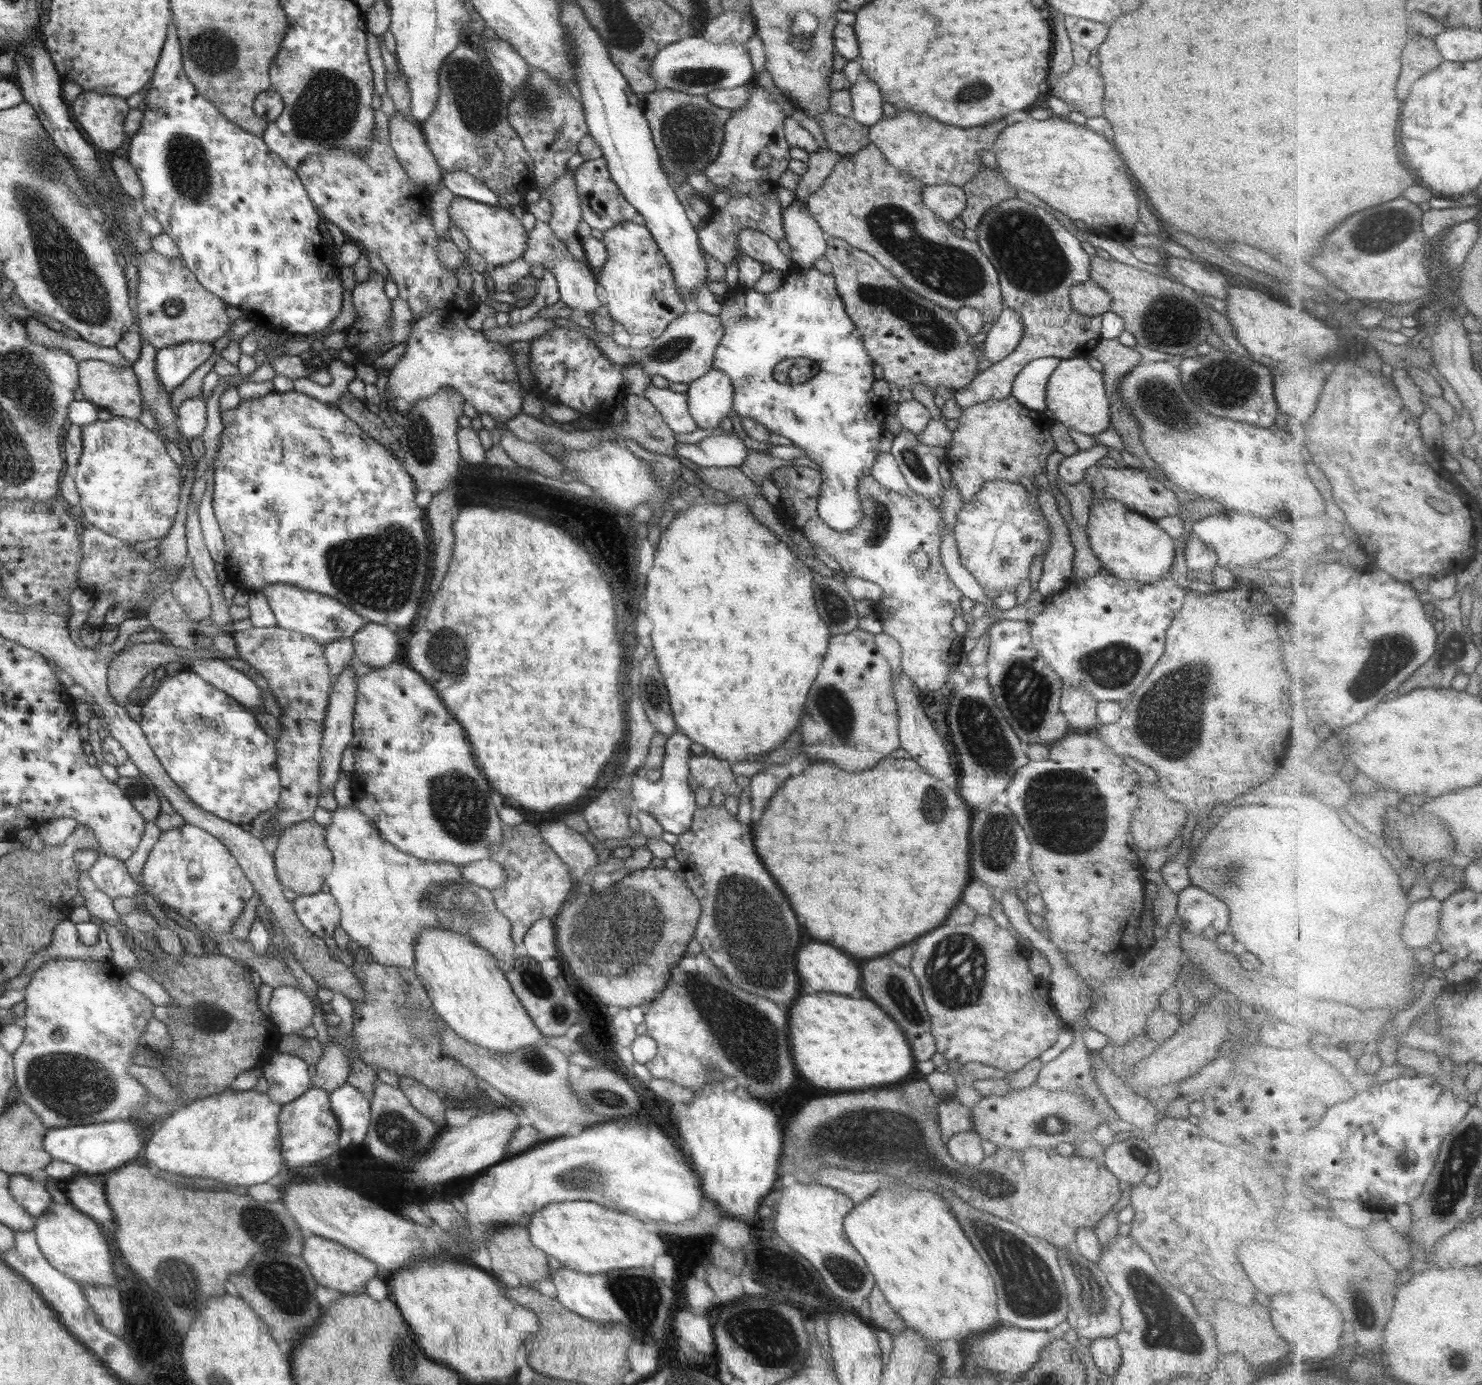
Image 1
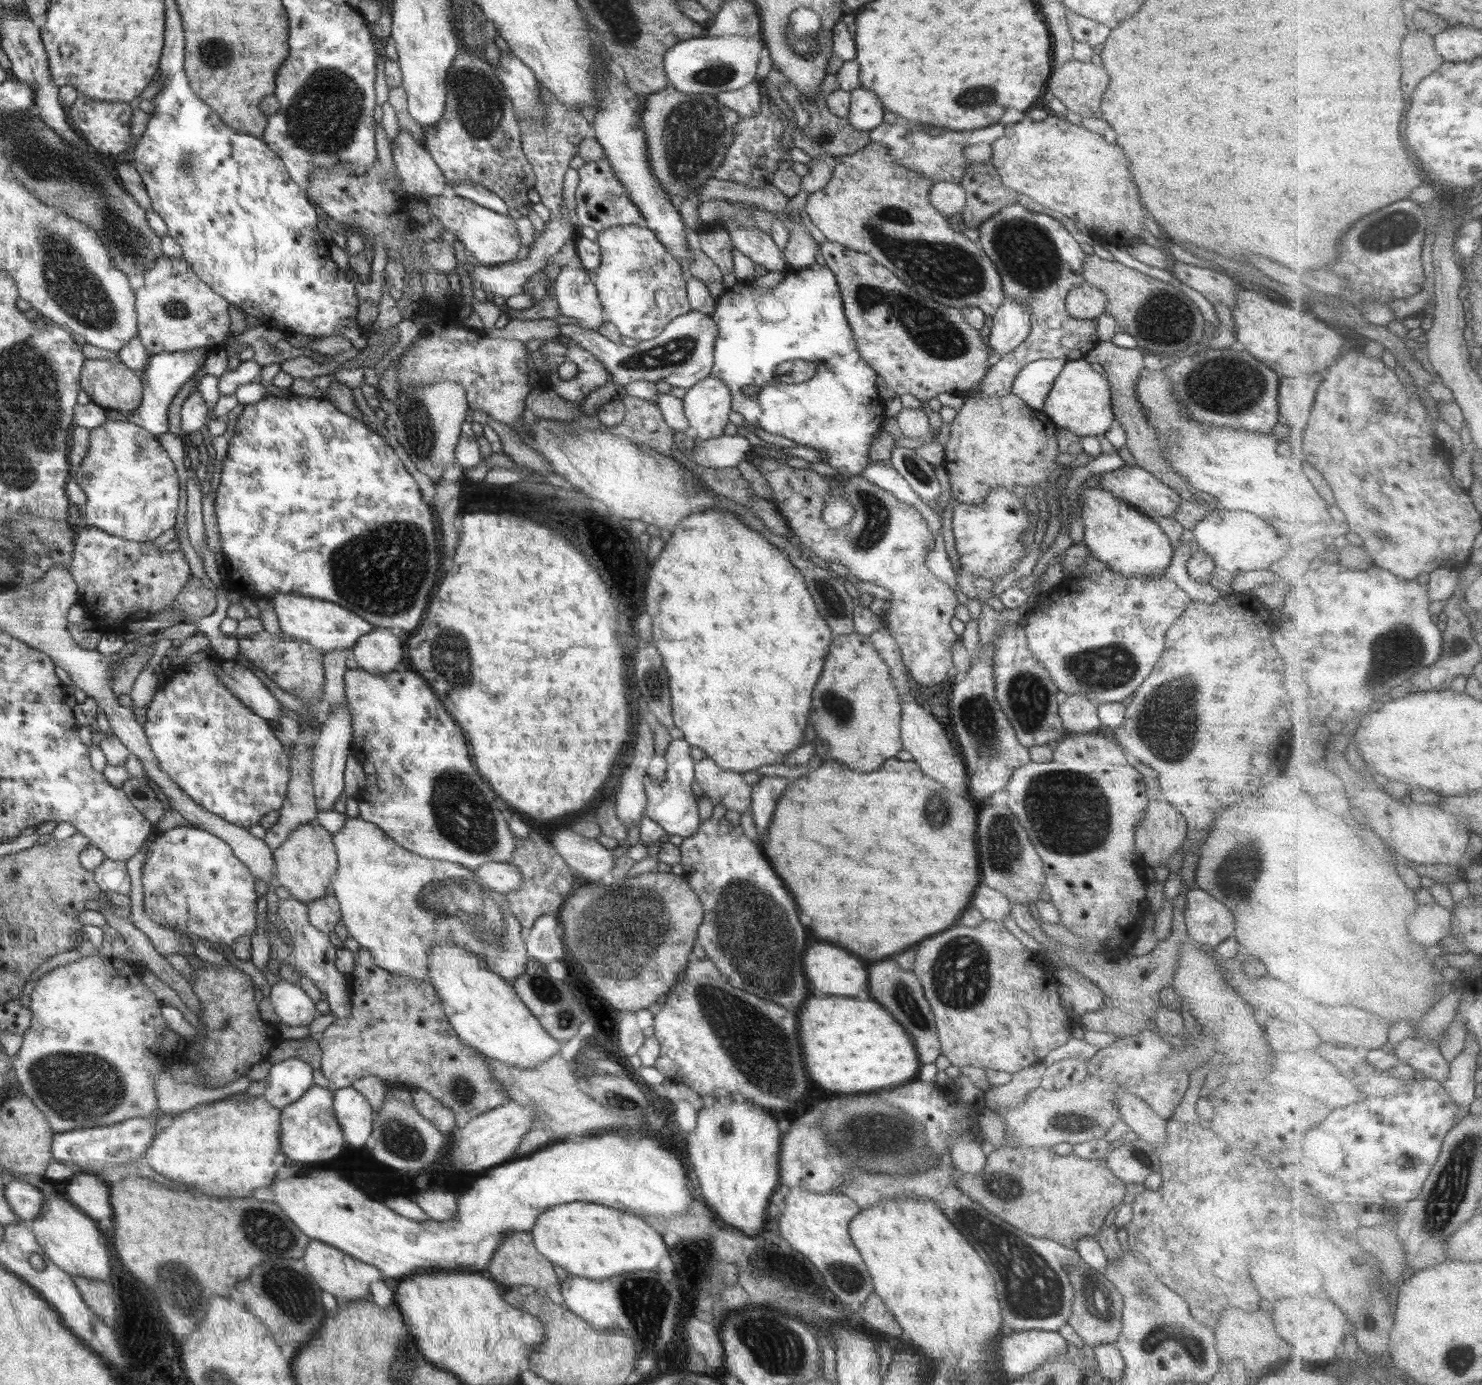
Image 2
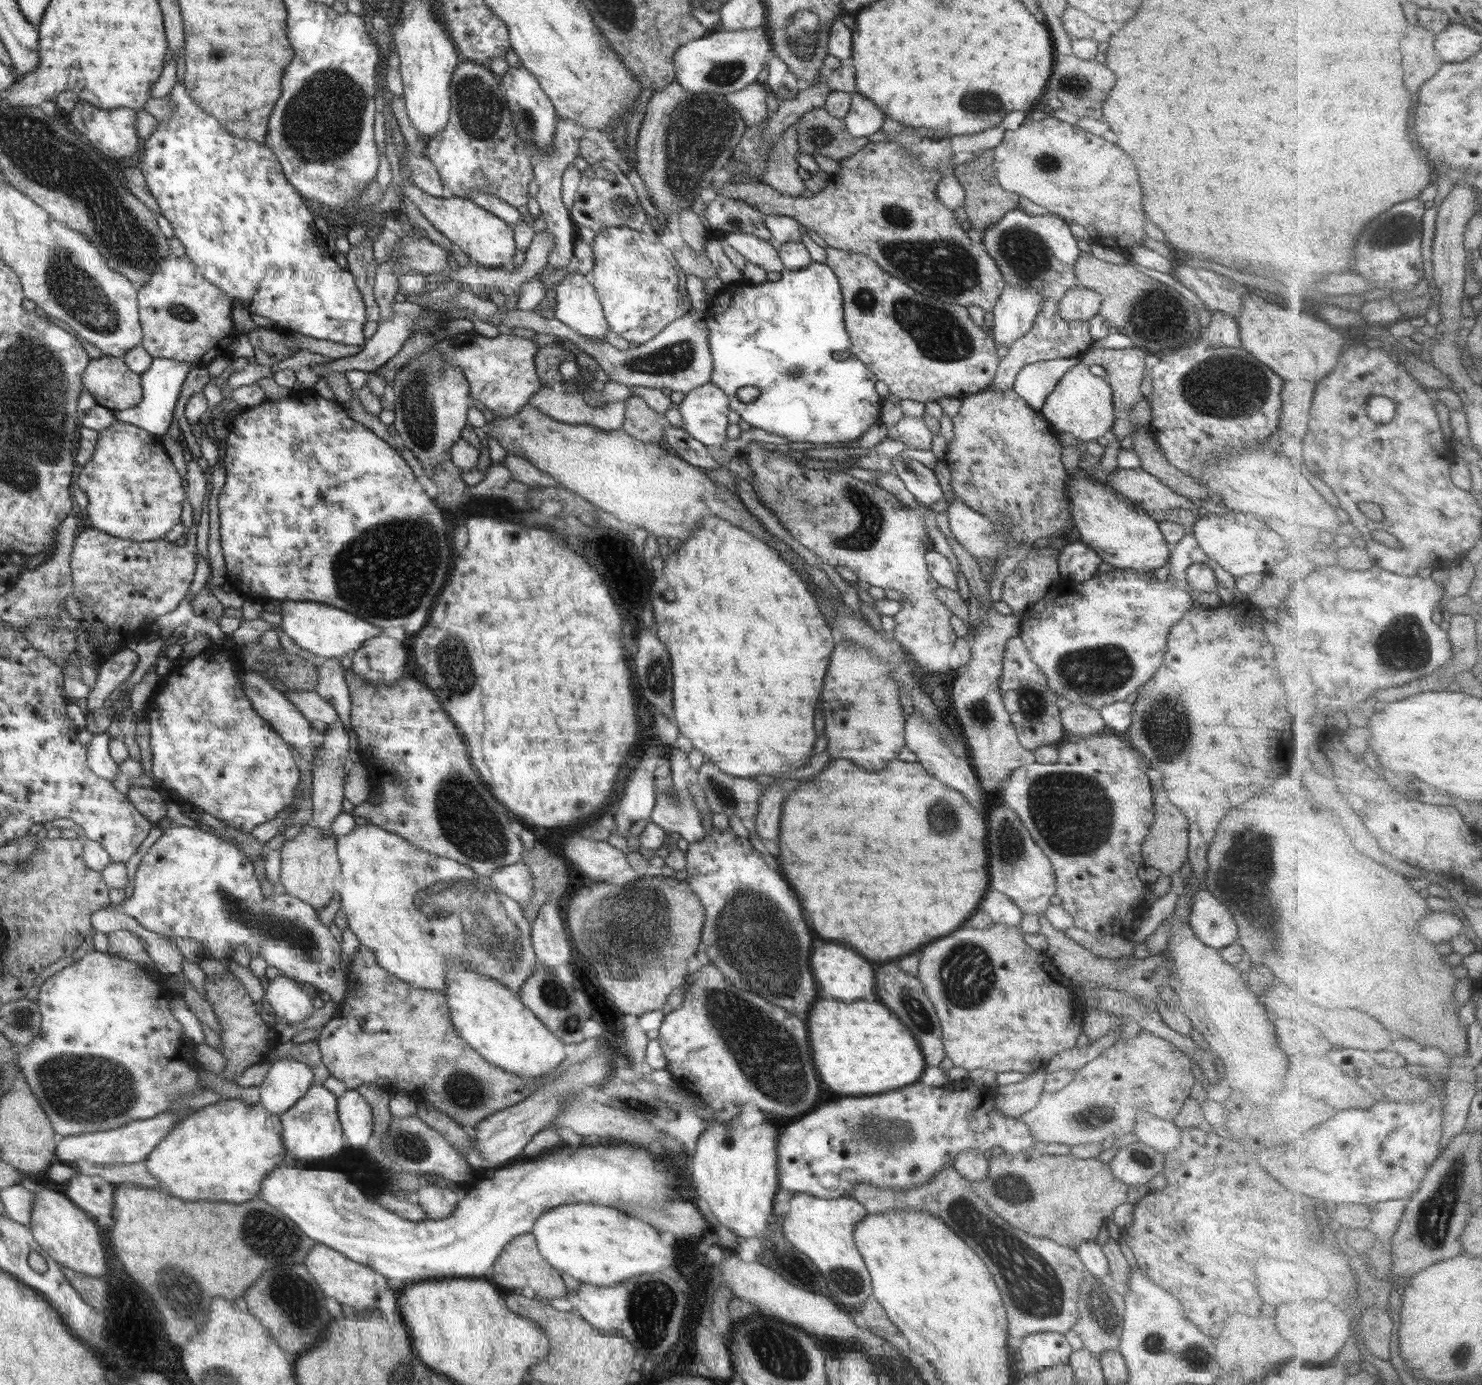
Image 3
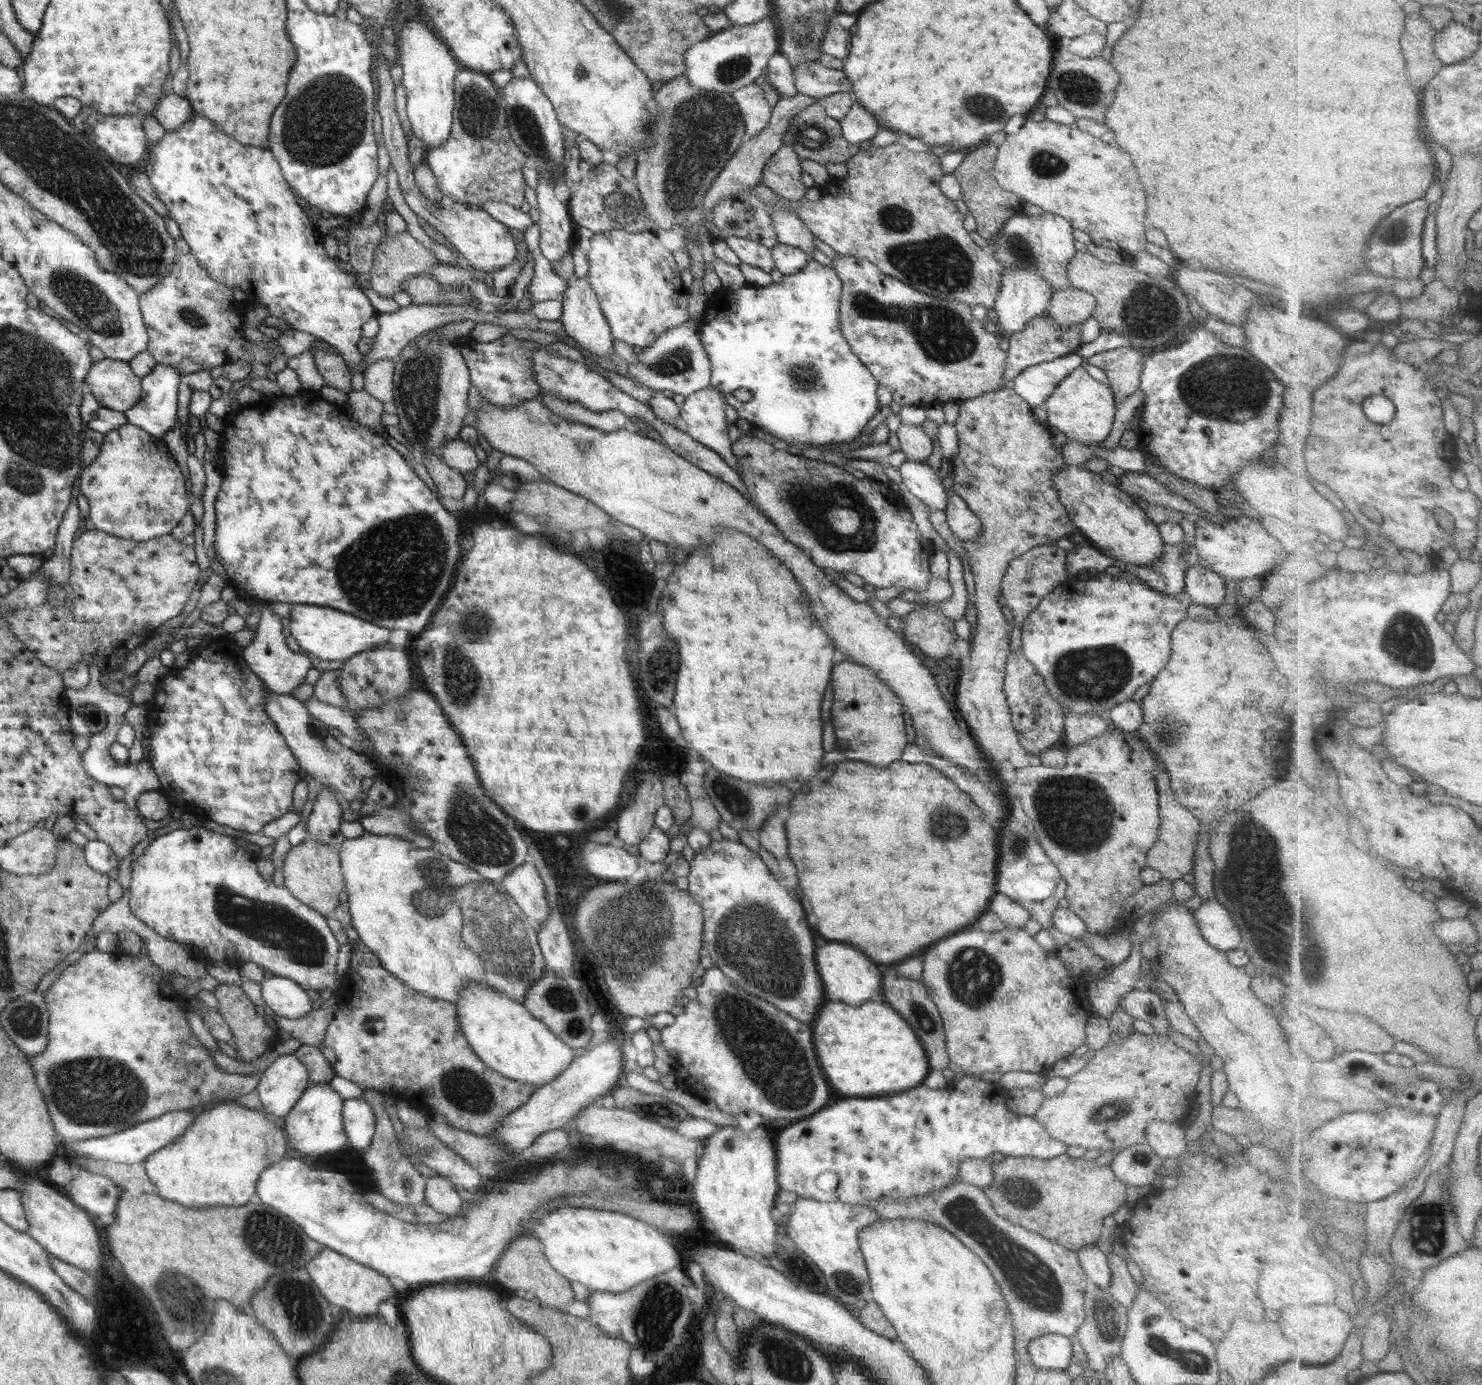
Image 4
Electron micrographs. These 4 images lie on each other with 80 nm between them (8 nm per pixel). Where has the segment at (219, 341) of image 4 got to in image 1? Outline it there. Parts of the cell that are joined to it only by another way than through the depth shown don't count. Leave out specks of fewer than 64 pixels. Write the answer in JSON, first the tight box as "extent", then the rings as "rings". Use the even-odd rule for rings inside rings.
{"extent":[136,251,232,349],"rings":[[[155,251],[146,252],[141,256],[137,274],[139,324],[136,330],[142,339],[161,349],[190,341],[211,343],[225,336],[232,322],[225,311],[228,305],[198,281],[181,258],[171,259]]]}

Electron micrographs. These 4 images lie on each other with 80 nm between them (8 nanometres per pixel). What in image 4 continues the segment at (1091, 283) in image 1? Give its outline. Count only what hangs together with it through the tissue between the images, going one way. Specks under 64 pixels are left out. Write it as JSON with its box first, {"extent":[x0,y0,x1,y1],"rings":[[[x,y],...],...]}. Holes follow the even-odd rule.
{"extent":[1046,286,1096,326],"rings":[[[1069,286],[1054,292],[1046,312],[1058,324],[1070,326],[1083,323],[1092,317],[1096,305],[1094,295]]]}

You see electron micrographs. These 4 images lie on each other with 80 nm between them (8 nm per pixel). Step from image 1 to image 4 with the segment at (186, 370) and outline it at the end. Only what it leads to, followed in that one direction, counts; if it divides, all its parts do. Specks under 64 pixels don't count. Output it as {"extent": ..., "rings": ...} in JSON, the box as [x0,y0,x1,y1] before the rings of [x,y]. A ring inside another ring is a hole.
{"extent":[124,363,182,437],"rings":[[[164,363],[152,369],[148,376],[141,377],[144,398],[136,406],[124,411],[128,423],[138,425],[157,437],[176,426],[176,396],[182,374]]]}

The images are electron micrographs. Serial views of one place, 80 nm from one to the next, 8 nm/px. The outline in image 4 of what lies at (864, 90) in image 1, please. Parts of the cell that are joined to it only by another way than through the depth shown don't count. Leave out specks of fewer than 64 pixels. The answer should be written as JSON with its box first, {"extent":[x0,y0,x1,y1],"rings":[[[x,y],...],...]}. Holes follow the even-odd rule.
{"extent":[838,104,878,144],"rings":[[[855,104],[846,117],[838,121],[844,138],[852,144],[860,144],[864,140],[872,139],[878,132],[878,122],[862,104]]]}

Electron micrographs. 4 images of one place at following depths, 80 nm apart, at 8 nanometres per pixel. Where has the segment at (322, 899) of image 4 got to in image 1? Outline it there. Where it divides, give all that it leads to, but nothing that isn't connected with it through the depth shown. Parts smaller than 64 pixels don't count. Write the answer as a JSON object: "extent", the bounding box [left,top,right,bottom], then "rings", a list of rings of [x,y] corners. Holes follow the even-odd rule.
{"extent":[274,820,333,895],"rings":[[[305,820],[286,827],[274,847],[275,873],[284,887],[298,895],[314,894],[326,889],[325,878],[330,874],[333,852],[325,839],[325,827],[315,820]]]}

